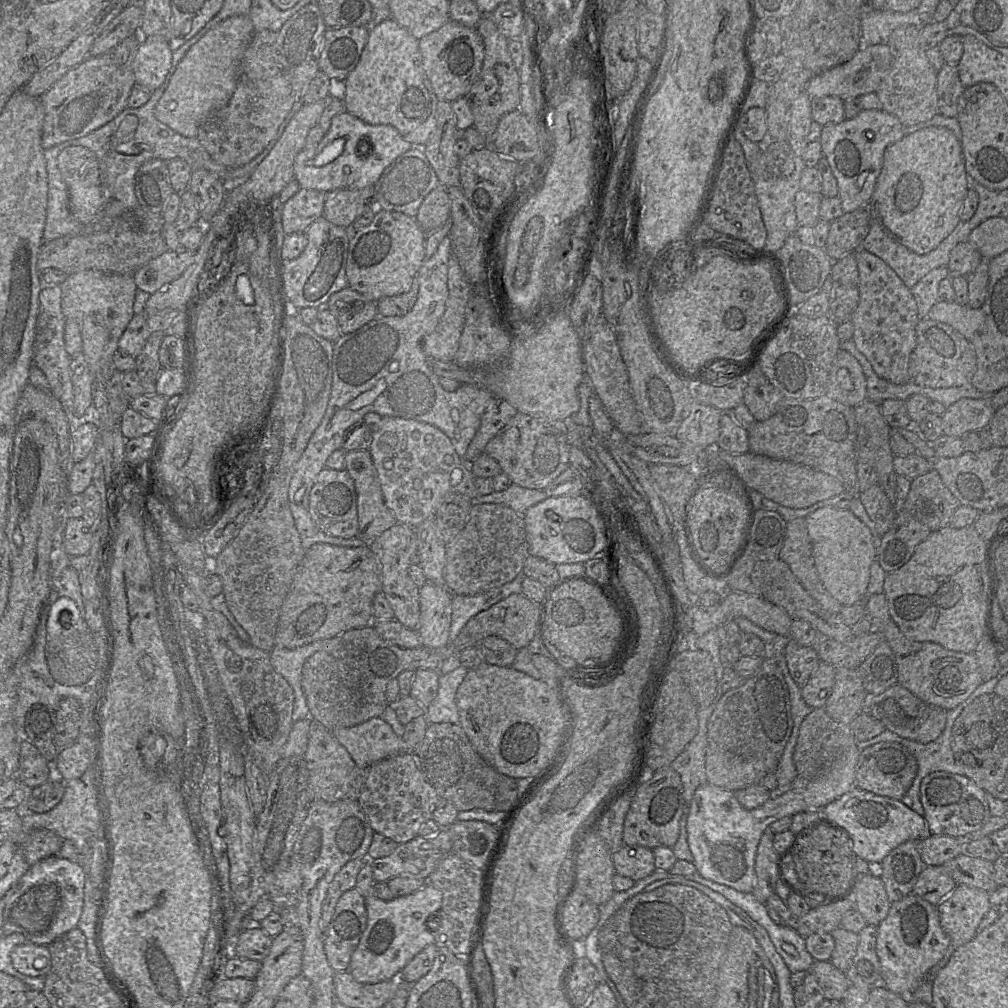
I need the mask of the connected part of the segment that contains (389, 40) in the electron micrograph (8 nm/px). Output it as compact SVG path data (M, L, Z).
M393 18L369 29L368 41L355 68L342 83L334 83L343 101L344 110L368 124L391 125L413 147L424 147L436 127L438 99L427 83L419 50L419 39L413 37Z

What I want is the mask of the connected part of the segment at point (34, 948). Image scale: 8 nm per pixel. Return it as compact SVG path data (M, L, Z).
M25 943L14 947L10 953L13 967L30 977L46 976L51 969L48 946Z

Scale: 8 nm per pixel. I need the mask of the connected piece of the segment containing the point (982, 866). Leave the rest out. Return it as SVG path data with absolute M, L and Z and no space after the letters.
M960 854L943 865L935 866L944 866L957 885L968 885L985 890L986 892L993 892L998 887L994 879L993 862L991 861L966 854Z

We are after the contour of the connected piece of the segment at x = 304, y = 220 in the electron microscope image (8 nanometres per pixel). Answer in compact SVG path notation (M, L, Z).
M300 189L282 210L282 227L286 235L305 233L319 217L323 217L325 194L312 189Z

